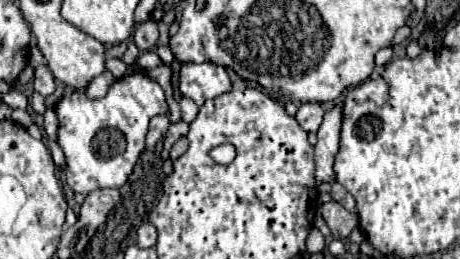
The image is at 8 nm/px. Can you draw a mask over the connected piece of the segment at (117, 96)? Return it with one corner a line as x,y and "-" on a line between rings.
132,72
118,78
108,94
98,100
88,100
80,92
66,88
64,98
56,104
58,114
58,144
66,156
66,182
74,192
88,194
98,188
120,188
128,180
144,152
148,122
154,116
168,114
168,104
162,86
146,76

